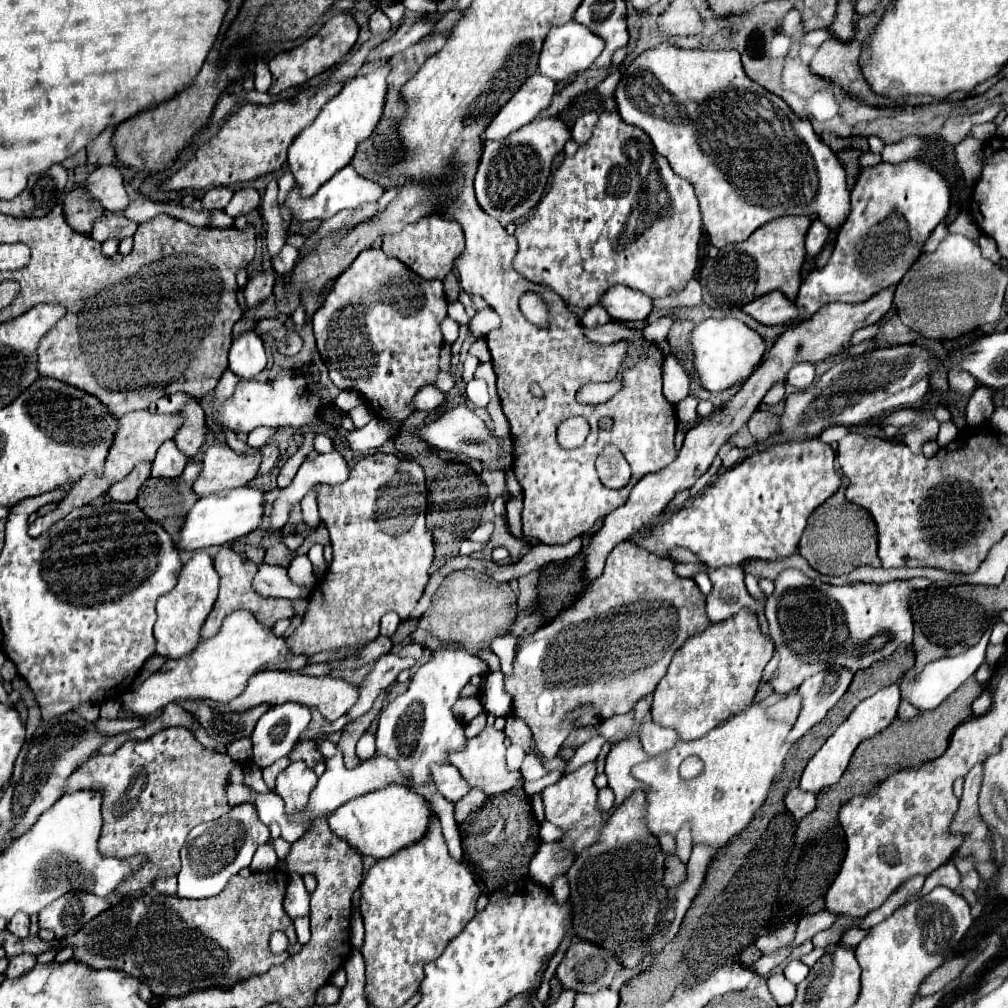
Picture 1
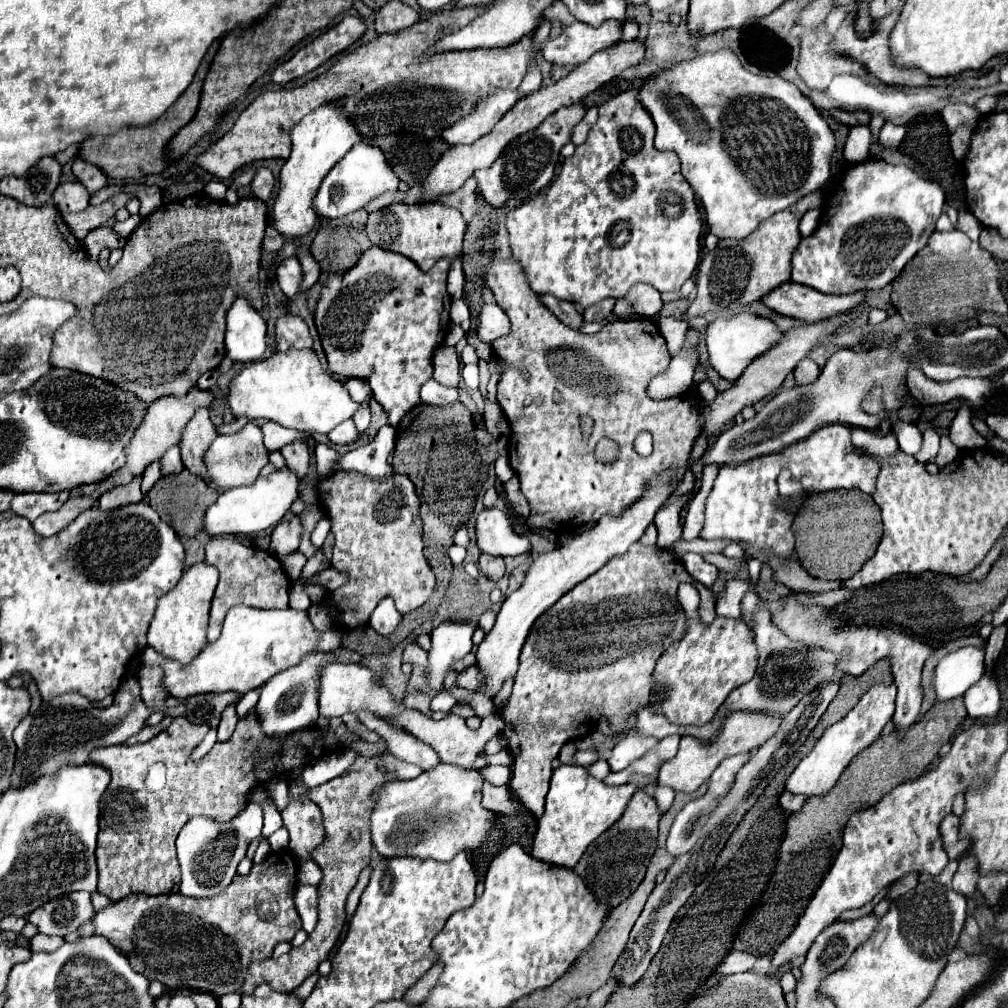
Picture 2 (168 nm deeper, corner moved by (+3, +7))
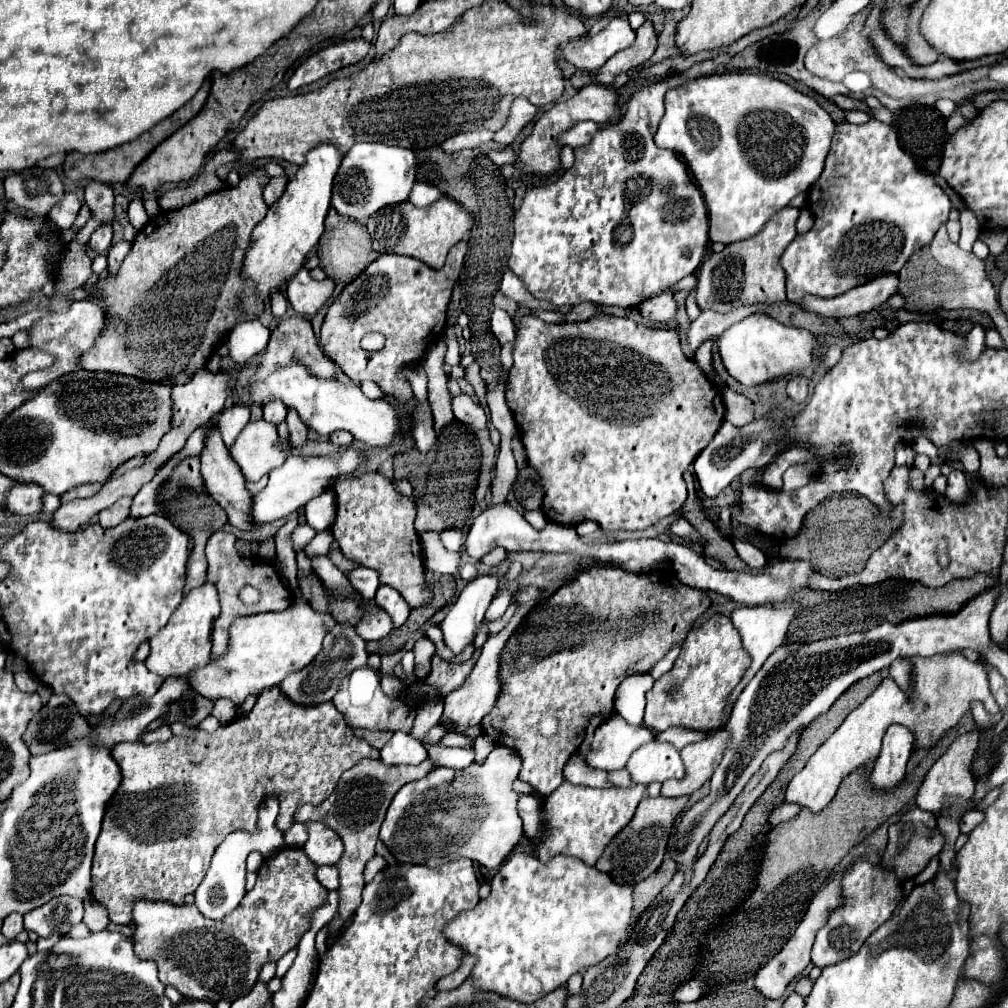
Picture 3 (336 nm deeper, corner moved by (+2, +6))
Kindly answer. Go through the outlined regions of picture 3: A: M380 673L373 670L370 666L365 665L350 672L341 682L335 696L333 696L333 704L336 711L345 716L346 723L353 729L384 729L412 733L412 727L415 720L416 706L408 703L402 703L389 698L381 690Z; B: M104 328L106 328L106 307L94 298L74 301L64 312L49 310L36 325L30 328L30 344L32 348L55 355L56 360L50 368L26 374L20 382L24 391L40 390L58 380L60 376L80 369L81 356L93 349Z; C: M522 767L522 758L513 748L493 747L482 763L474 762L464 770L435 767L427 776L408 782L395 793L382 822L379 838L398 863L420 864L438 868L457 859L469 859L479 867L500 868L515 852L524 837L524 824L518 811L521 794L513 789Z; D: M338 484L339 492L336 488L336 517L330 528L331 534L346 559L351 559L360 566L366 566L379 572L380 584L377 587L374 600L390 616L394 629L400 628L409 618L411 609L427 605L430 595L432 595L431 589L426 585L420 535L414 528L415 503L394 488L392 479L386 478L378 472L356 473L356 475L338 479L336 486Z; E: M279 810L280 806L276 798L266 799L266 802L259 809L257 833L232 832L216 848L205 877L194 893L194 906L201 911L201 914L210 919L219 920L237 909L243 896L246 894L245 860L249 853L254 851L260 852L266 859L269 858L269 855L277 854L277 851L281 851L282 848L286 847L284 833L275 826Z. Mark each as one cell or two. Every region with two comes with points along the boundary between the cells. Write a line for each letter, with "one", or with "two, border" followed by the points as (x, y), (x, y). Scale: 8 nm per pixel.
A: one
B: one
C: one
D: two, border (380, 584), (387, 583), (391, 586), (405, 600), (410, 609)
E: one

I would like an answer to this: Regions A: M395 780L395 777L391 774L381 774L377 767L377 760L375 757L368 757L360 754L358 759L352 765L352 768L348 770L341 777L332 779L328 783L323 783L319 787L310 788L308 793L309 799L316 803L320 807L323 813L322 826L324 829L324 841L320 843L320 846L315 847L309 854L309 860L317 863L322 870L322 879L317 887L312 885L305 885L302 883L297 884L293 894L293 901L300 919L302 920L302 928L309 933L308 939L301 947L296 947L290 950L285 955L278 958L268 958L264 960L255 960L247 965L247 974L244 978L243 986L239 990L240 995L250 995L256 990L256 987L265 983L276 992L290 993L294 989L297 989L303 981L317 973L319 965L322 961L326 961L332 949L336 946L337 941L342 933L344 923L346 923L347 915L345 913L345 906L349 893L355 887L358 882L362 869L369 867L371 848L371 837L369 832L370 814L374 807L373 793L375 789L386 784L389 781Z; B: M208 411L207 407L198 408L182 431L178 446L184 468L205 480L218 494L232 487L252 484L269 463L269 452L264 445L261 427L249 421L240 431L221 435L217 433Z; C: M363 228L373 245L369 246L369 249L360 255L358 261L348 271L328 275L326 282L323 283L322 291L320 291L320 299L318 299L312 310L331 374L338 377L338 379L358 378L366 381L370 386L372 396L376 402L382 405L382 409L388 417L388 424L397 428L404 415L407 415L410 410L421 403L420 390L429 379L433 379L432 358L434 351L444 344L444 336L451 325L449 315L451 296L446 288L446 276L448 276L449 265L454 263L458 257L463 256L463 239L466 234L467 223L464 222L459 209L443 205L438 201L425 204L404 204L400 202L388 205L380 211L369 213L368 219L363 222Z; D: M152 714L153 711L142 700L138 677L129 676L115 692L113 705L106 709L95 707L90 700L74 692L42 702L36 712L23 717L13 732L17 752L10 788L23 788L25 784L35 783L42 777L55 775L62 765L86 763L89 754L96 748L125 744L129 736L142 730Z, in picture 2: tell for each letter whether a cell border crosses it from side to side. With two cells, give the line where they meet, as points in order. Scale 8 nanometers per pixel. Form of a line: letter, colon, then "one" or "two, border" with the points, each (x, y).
A: two, border (317, 887), (317, 920), (311, 933)
B: two, border (219, 434), (210, 443), (202, 458), (206, 470), (205, 480)
C: two, border (373, 245), (407, 256), (422, 270), (427, 270), (441, 259), (445, 259), (449, 264)
D: one

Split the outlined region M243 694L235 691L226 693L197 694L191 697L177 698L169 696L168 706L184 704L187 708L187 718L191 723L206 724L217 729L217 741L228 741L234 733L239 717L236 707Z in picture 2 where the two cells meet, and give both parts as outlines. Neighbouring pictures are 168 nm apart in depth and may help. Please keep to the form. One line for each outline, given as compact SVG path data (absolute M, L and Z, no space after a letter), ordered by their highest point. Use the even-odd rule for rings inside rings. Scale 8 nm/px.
M235 691L197 694L186 698L169 696L167 704L168 706L184 704L187 708L187 718L191 723L206 724L209 728L217 729L226 707L237 704L242 696L243 694Z
M229 705L224 710L220 723L218 724L217 741L228 741L232 737L237 723L239 723L239 717L236 714L236 707L235 705Z

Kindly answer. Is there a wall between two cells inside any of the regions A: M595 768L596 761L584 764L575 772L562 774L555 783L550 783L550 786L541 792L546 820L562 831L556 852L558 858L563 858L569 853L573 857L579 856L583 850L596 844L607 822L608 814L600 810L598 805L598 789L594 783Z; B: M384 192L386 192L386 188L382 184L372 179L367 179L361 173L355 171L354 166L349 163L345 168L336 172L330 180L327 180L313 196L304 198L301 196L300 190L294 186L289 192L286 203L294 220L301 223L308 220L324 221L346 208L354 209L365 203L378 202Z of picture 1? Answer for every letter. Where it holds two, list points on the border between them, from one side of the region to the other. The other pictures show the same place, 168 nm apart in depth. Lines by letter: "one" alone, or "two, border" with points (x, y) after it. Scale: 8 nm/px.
A: one
B: one

